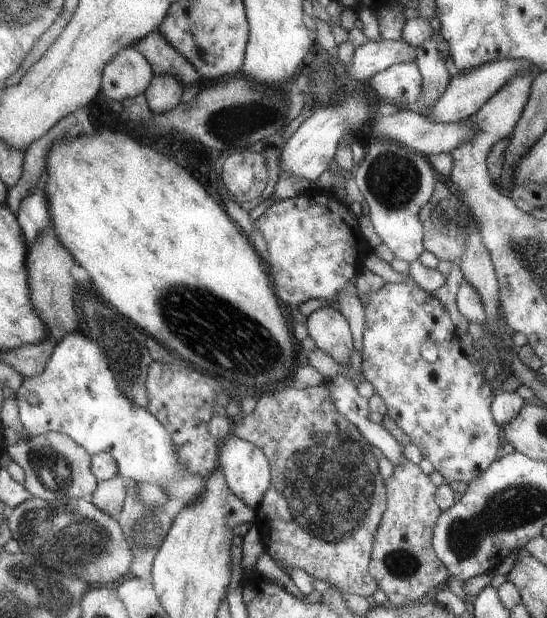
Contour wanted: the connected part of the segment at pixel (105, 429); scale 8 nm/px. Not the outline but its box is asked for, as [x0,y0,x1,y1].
[16,331,209,508]

